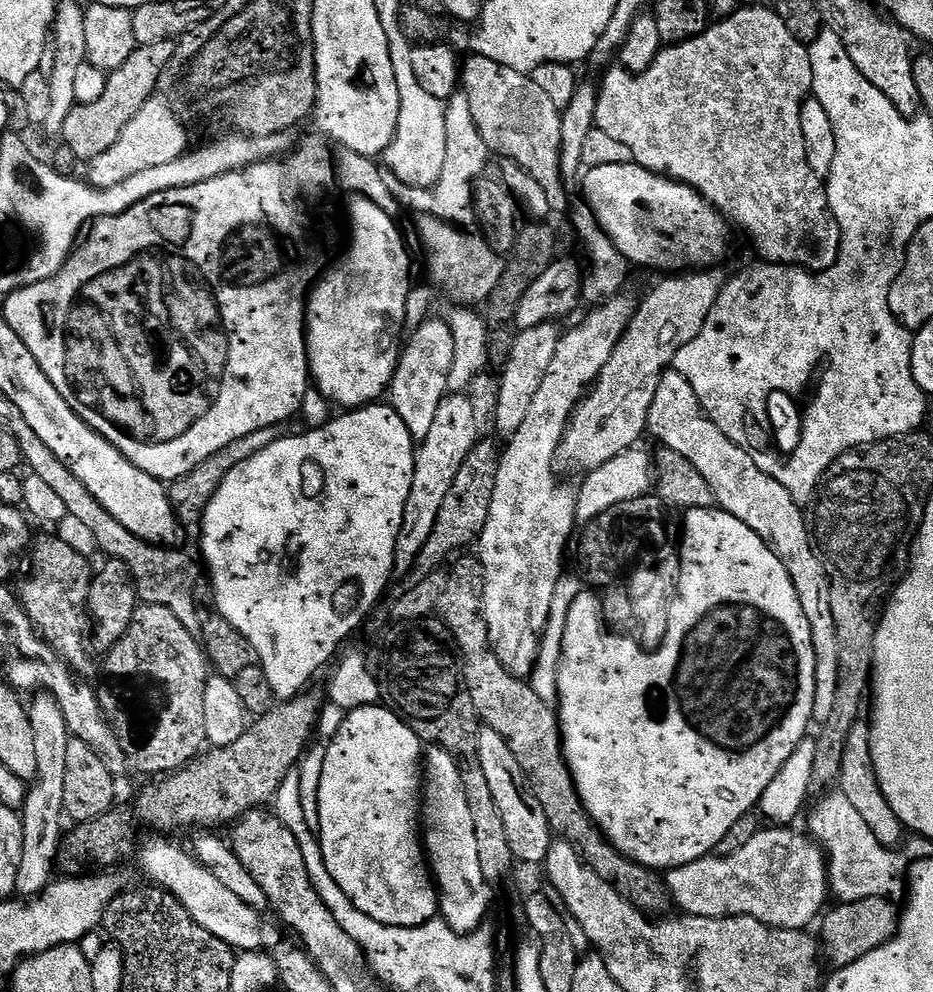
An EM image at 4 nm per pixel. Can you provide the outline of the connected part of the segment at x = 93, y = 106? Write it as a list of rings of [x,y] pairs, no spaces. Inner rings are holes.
[[[171,40],[136,47],[134,54],[130,54],[122,66],[107,73],[105,90],[94,102],[76,103],[70,110],[62,133],[65,146],[83,162],[98,158],[98,154],[106,154],[106,150],[118,142],[122,130],[134,122],[134,114],[138,114],[138,110],[157,95],[160,79],[170,58],[174,58],[175,49],[176,45]]]

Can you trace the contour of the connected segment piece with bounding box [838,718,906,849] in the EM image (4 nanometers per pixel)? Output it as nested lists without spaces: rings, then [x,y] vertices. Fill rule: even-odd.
[[[867,719],[856,720],[850,730],[846,740],[846,754],[842,756],[838,791],[854,805],[854,810],[858,810],[859,816],[866,821],[866,826],[870,826],[870,831],[874,833],[874,838],[878,838],[878,842],[895,849],[905,839],[906,829],[898,814],[894,814],[890,802],[886,802],[886,794],[882,794],[882,786],[878,782],[872,761],[872,725]]]

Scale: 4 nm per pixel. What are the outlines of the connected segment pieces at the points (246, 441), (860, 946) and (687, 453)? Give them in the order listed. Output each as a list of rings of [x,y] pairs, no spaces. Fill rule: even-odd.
[[[275,427],[254,430],[254,434],[246,434],[246,438],[234,438],[234,442],[230,442],[230,446],[222,446],[222,450],[218,450],[218,454],[210,454],[210,458],[206,458],[206,462],[198,462],[198,466],[194,466],[194,470],[171,481],[168,497],[181,529],[185,533],[199,533],[204,523],[206,506],[210,506],[210,498],[214,498],[214,494],[218,494],[218,486],[222,486],[222,482],[226,482],[226,474],[230,474],[230,470],[234,470],[234,466],[242,466],[242,462],[254,458],[254,454],[262,454],[262,450],[266,450],[266,446],[270,446],[280,439],[281,435],[281,429]]]
[[[862,898],[862,902],[837,903],[835,907],[823,917],[824,925],[822,920],[818,931],[823,959],[827,963],[829,960],[833,969],[839,970],[858,962],[858,958],[866,958],[870,950],[878,950],[878,946],[890,942],[900,929],[901,909],[886,898]]]
[[[674,370],[665,372],[664,377],[660,379],[658,394],[654,394],[654,402],[650,406],[647,435],[653,436],[657,440],[655,443],[667,448],[668,451],[682,454],[682,458],[686,458],[686,462],[690,462],[690,466],[694,466],[694,470],[698,470],[698,474],[702,474],[702,478],[706,478],[706,482],[710,482],[710,490],[714,494],[716,504],[723,511],[734,514],[734,518],[738,518],[738,522],[746,522],[746,526],[750,526],[750,530],[754,530],[754,534],[761,536],[775,556],[784,563],[785,571],[790,574],[790,578],[794,582],[798,602],[802,602],[806,622],[810,622],[812,641],[816,651],[816,693],[814,694],[812,715],[820,722],[828,720],[830,714],[838,707],[836,691],[840,688],[840,676],[842,677],[840,647],[836,641],[834,614],[830,614],[828,579],[824,577],[822,566],[812,549],[812,540],[808,536],[808,527],[804,521],[801,505],[794,502],[790,490],[786,490],[786,486],[782,486],[782,482],[778,482],[774,478],[770,478],[770,474],[758,470],[758,466],[754,466],[754,458],[750,458],[750,454],[746,454],[746,450],[742,450],[734,442],[730,442],[730,438],[726,438],[726,434],[722,434],[722,430],[718,430],[716,423],[704,413],[704,408],[698,402],[698,394],[694,394],[694,386],[690,386],[690,382],[686,382],[686,378],[682,378],[682,374],[678,374]]]

